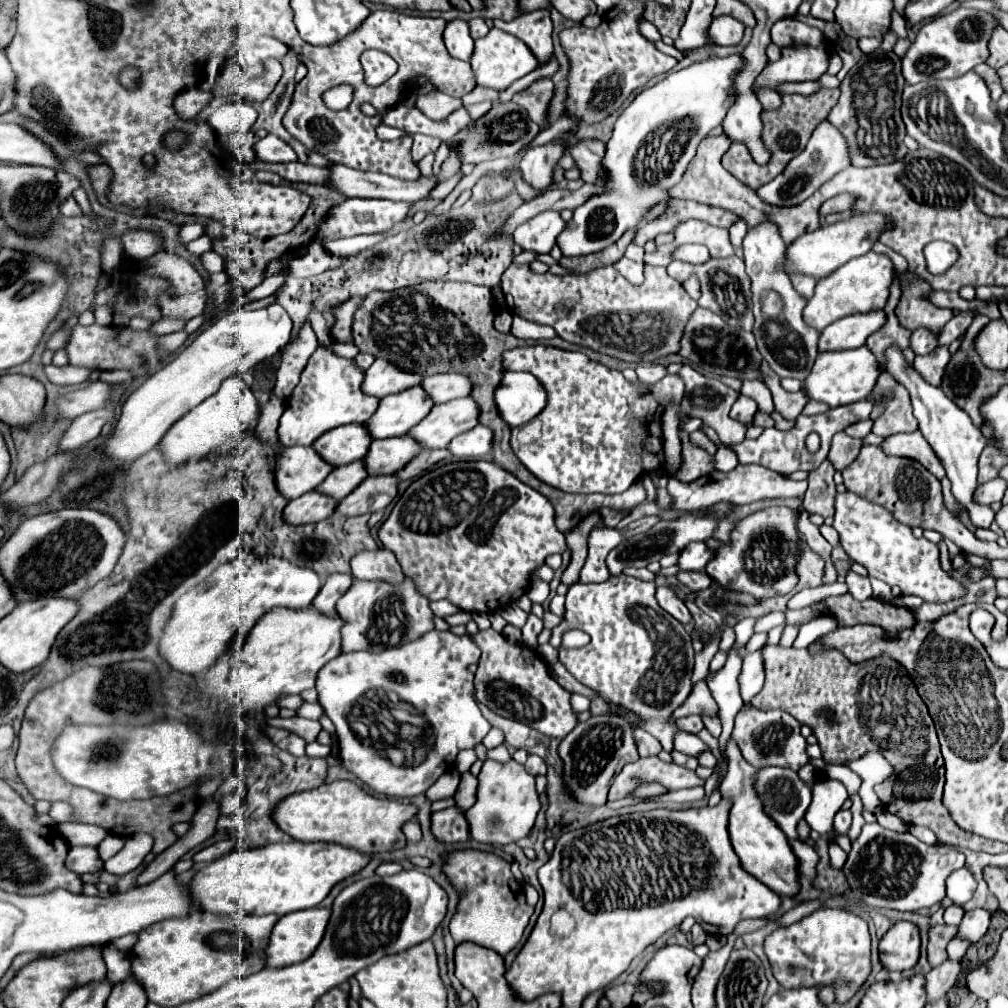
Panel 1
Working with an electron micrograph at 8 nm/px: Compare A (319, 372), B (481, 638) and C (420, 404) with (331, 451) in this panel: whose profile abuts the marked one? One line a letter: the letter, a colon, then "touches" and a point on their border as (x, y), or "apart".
A: touches (336, 427)
B: apart
C: touches (368, 431)

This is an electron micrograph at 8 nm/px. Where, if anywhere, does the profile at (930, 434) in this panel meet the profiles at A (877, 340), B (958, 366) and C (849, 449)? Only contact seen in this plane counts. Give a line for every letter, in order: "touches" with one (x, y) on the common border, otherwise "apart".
A: touches (886, 348)
B: touches (959, 407)
C: apart

